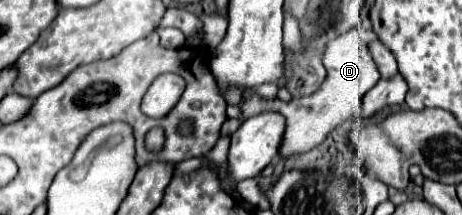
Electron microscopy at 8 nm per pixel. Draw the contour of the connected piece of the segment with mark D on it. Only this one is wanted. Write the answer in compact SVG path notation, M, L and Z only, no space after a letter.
M354 29L344 35L338 35L326 45L322 63L328 71L328 77L322 83L320 91L316 91L310 97L300 97L286 103L280 99L264 101L258 95L254 95L252 99L242 100L240 103L243 119L257 115L258 111L276 111L286 117L286 129L280 143L280 151L278 151L280 157L284 159L318 147L330 135L330 131L336 129L336 125L342 125L344 121L348 121L356 109L360 111L364 93L370 91L378 83L378 69L374 67L374 61L370 59L366 43L360 39L358 31Z

